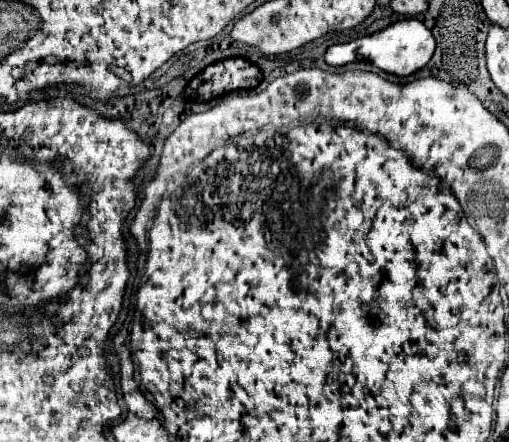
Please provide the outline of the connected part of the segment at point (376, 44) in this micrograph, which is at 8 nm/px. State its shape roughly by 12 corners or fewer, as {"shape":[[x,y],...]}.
{"shape":[[418,19],[328,47],[328,65],[366,59],[404,77],[436,45]]}

